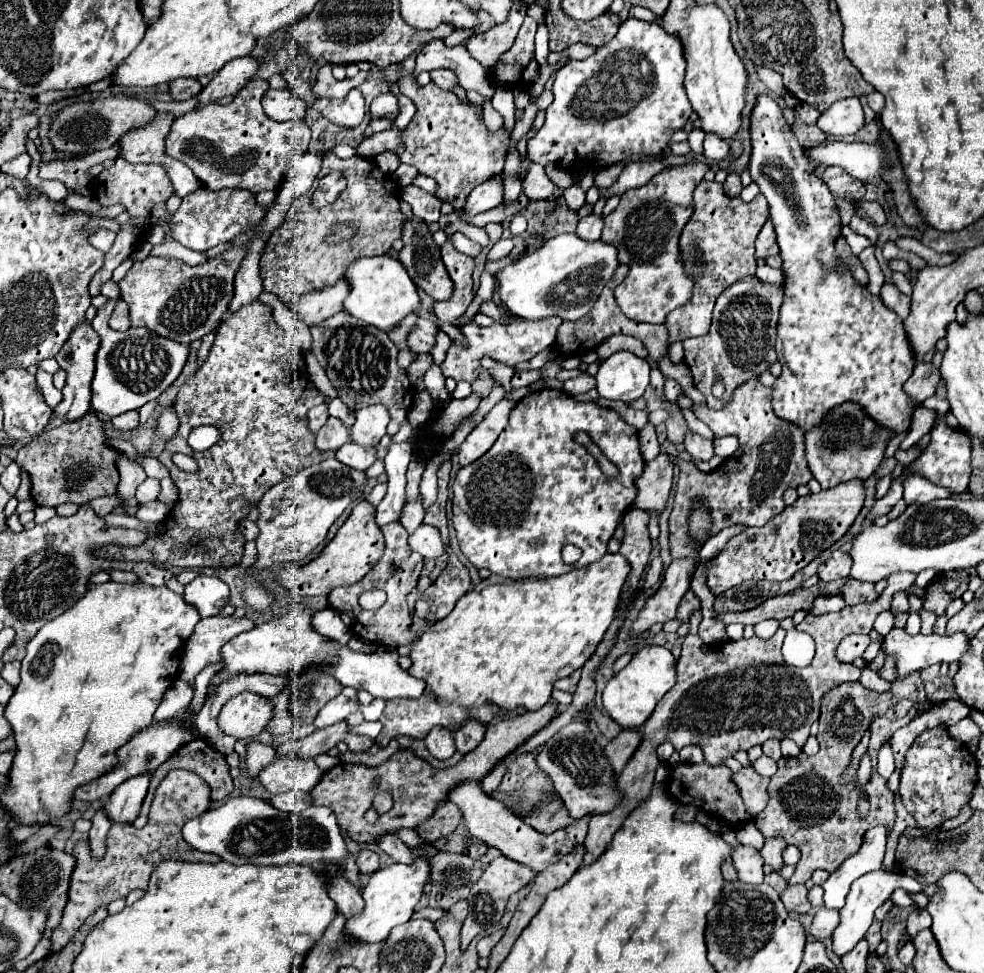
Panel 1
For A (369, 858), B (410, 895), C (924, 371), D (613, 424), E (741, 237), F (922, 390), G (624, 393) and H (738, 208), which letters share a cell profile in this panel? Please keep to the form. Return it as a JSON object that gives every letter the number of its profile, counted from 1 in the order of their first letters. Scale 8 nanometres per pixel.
{"A":1,"B":2,"C":3,"D":4,"E":5,"F":3,"G":6,"H":5}

